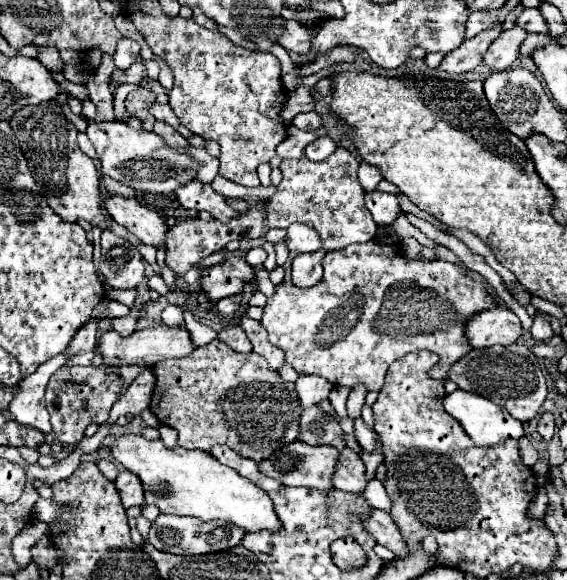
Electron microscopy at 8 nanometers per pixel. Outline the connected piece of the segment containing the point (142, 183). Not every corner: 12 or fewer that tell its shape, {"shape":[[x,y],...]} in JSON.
{"shape":[[88,120],[102,176],[170,194],[212,182],[204,148],[176,154],[154,132]]}

